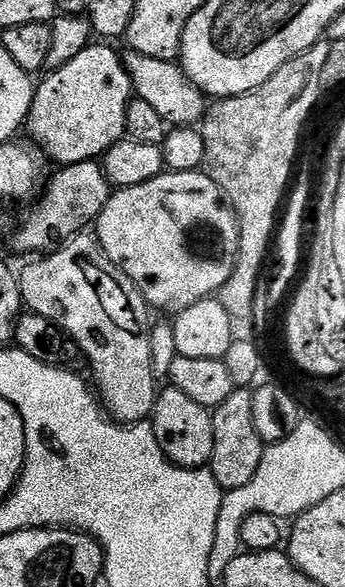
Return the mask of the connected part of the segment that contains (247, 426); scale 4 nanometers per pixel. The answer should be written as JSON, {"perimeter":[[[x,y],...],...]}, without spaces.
{"perimeter":[[[237,388],[225,400],[225,404],[215,407],[211,419],[213,420],[213,456],[209,463],[212,476],[217,484],[224,490],[245,488],[249,480],[261,465],[261,456],[265,443],[253,424],[253,393],[247,388]]]}

